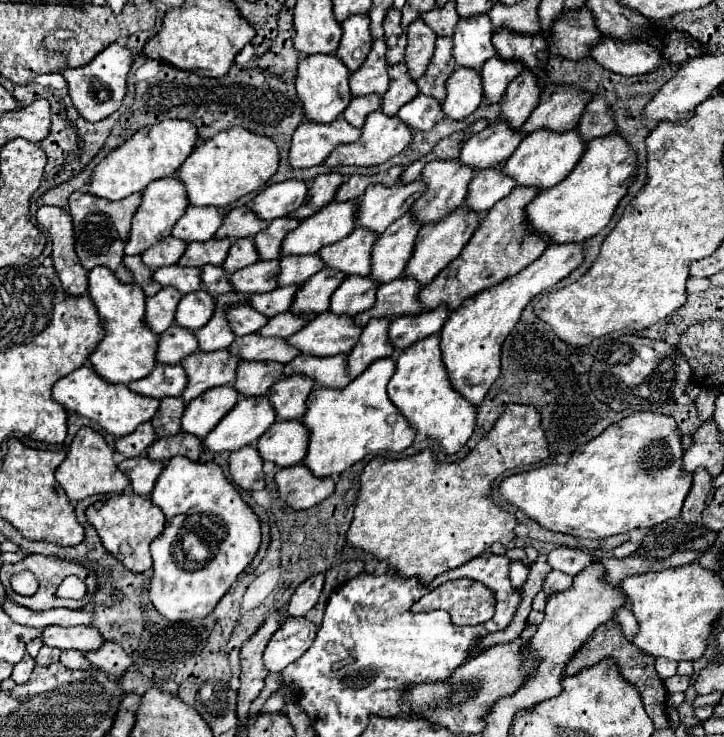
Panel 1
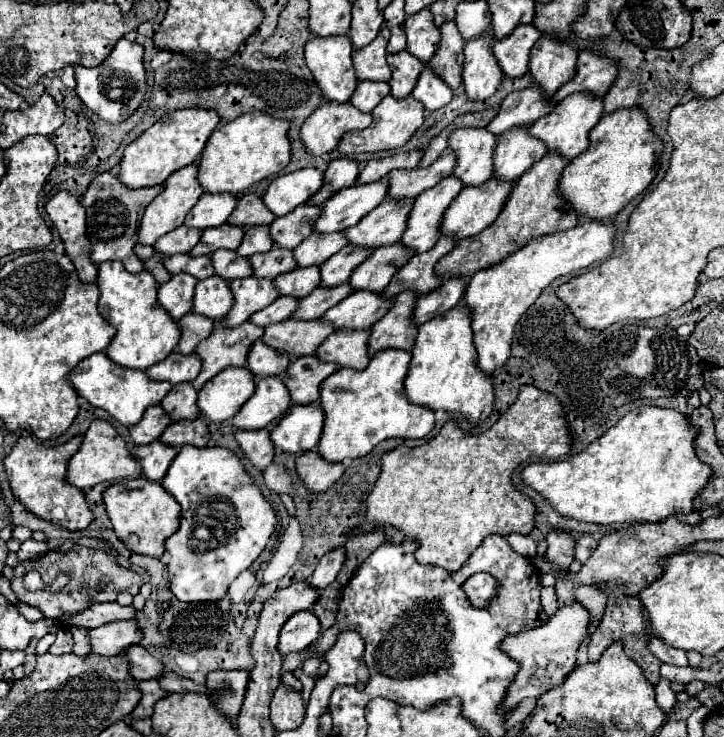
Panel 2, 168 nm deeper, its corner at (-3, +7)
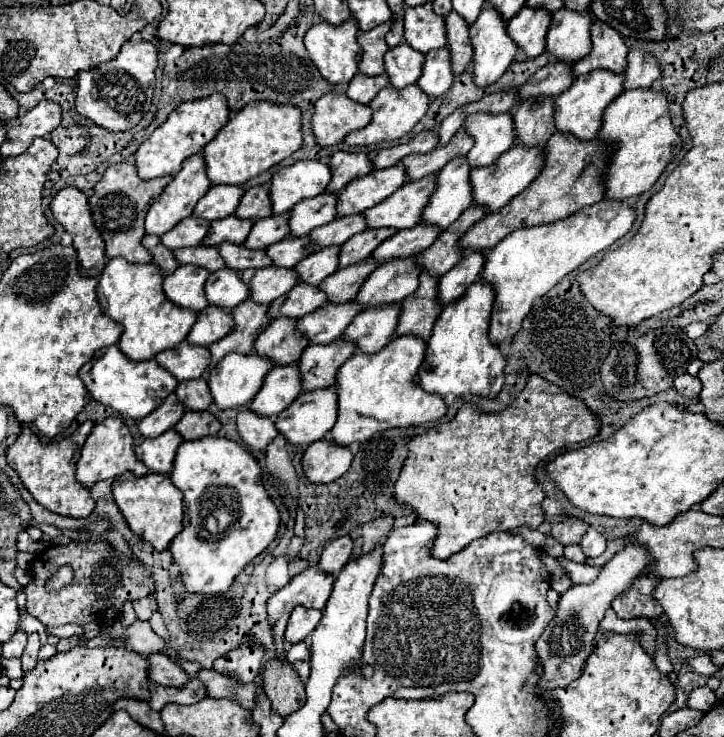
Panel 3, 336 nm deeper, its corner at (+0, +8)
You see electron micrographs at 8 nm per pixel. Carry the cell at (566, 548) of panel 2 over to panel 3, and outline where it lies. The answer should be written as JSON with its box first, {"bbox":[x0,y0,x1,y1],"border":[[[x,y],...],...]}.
{"bbox":[552,517,588,545],"border":[[[566,517],[564,521],[552,525],[552,537],[556,537],[562,545],[580,543],[586,529],[588,529],[588,525],[584,521],[576,519],[576,517]]]}

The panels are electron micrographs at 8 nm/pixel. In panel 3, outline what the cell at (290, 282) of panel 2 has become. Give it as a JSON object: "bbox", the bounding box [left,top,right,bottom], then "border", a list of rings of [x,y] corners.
{"bbox":[294,247,340,285],"border":[[[332,247],[318,249],[310,257],[306,257],[302,263],[298,263],[294,271],[300,275],[300,281],[320,285],[322,279],[326,279],[338,269],[338,255],[340,255],[340,249],[332,249]]]}

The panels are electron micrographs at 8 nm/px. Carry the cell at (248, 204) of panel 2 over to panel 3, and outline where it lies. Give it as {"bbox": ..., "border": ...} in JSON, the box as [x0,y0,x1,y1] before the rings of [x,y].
{"bbox":[234,185,272,221],"border":[[[256,185],[256,187],[248,189],[234,215],[240,219],[252,219],[252,221],[258,221],[262,217],[270,217],[272,215],[270,191],[264,185]]]}

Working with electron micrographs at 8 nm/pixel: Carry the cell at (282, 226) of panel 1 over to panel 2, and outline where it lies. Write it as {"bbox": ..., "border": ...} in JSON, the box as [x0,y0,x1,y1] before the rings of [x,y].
{"bbox":[269,204,321,250],"border":[[[301,204],[295,210],[291,210],[291,214],[275,218],[275,222],[271,222],[269,226],[269,234],[275,246],[293,250],[303,238],[311,234],[311,224],[319,216],[319,212],[321,212],[321,206]]]}

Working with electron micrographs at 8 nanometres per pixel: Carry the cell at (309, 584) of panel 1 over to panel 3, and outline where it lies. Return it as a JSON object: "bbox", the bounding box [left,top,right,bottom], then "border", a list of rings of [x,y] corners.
{"bbox":[318,535,352,575],"border":[[[344,535],[344,537],[338,537],[336,541],[332,541],[322,551],[318,567],[326,573],[338,575],[340,569],[350,561],[350,557],[352,557],[352,539],[348,535]]]}

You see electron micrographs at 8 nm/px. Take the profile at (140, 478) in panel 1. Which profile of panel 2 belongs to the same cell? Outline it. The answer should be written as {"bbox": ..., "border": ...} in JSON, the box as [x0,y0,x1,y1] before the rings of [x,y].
{"bbox":[131,440,177,482],"border":[[[159,440],[151,442],[151,444],[145,444],[145,446],[135,446],[131,450],[131,456],[143,468],[143,476],[151,482],[159,482],[165,476],[165,472],[169,468],[171,460],[175,458],[175,454],[177,454],[175,448],[165,446]]]}

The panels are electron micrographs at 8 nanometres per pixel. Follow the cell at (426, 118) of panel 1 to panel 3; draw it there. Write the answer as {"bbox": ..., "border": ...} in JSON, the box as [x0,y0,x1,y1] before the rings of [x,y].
{"bbox":[418,47,454,97],"border":[[[442,47],[426,53],[422,77],[418,79],[420,89],[430,97],[440,97],[450,89],[452,81],[454,73],[450,69],[450,49]]]}

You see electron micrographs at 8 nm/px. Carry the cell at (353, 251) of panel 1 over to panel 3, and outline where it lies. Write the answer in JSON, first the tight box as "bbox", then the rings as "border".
{"bbox":[364,173,438,227],"border":[[[438,173],[422,177],[422,181],[408,181],[382,203],[366,209],[364,215],[368,219],[368,227],[414,227],[418,223],[418,213],[422,213],[422,205],[426,205],[426,201],[430,201],[430,193],[434,193],[434,177],[438,177]]]}

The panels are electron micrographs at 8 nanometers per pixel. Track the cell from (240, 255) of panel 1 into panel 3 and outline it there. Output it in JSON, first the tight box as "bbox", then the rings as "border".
{"bbox":[244,213,290,249],"border":[[[280,213],[280,215],[258,219],[244,245],[248,249],[266,249],[272,243],[282,241],[286,235],[290,235],[288,219],[290,219],[290,213]]]}

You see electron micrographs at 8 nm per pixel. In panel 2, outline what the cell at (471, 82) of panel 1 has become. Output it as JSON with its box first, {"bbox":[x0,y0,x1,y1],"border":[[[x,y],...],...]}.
{"bbox":[463,34,503,100],"border":[[[485,34],[465,44],[463,88],[469,100],[487,100],[497,90],[503,78],[503,72],[491,54],[487,38],[493,36]]]}

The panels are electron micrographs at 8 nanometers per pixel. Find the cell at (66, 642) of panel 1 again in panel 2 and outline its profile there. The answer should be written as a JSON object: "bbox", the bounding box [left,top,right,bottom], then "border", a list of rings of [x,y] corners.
{"bbox":[87,620,141,656],"border":[[[123,620],[87,630],[87,638],[93,654],[117,656],[131,644],[139,644],[141,632],[137,630],[137,624],[133,620]]]}

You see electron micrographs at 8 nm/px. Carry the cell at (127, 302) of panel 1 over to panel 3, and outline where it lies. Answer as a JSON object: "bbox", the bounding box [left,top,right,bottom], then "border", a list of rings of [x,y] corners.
{"bbox":[96,259,198,361],"border":[[[110,259],[98,281],[96,291],[102,311],[116,323],[124,325],[118,347],[132,361],[152,359],[160,351],[178,345],[182,339],[186,339],[198,315],[196,311],[178,307],[168,301],[162,289],[162,279],[162,271],[154,263],[134,265],[126,259]]]}

